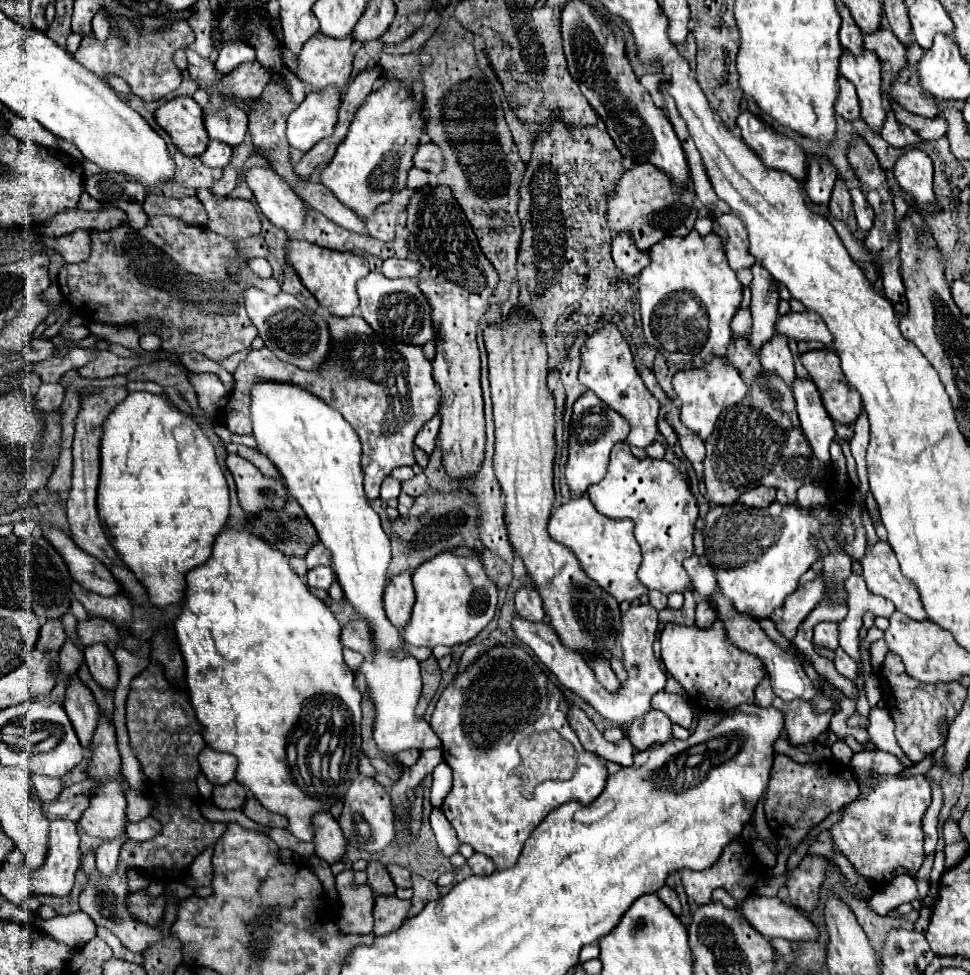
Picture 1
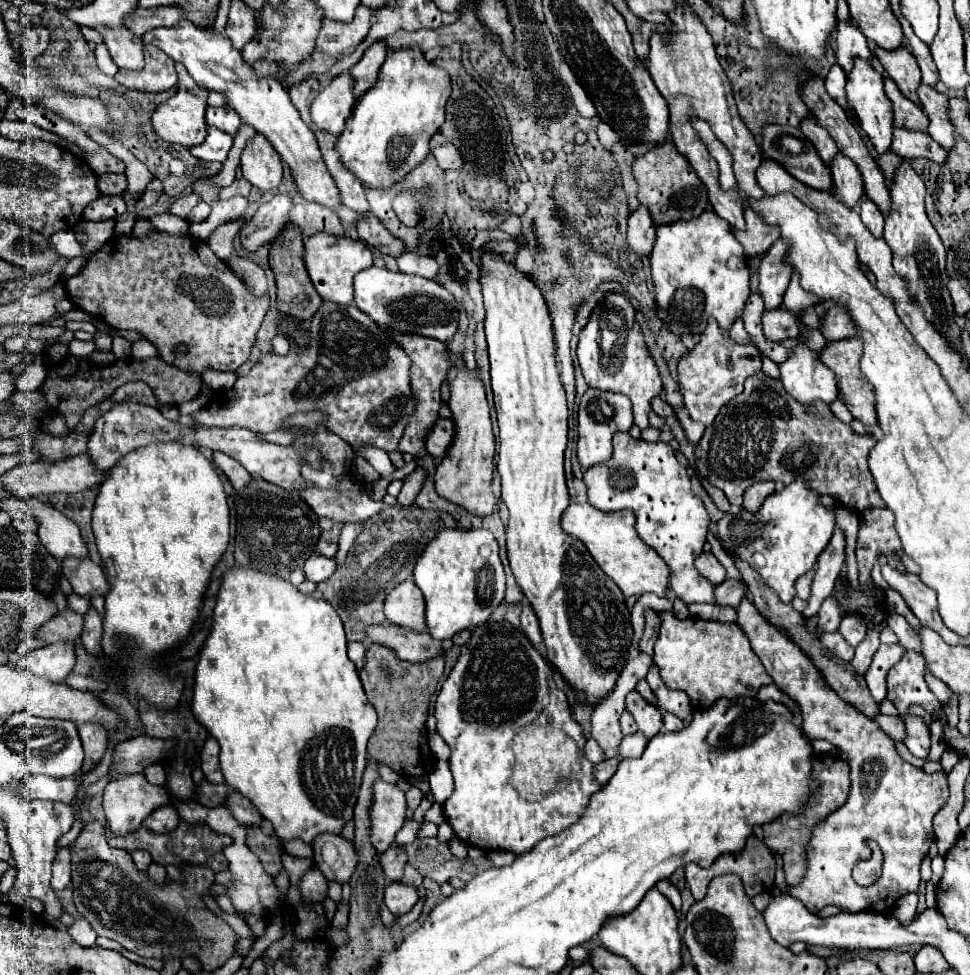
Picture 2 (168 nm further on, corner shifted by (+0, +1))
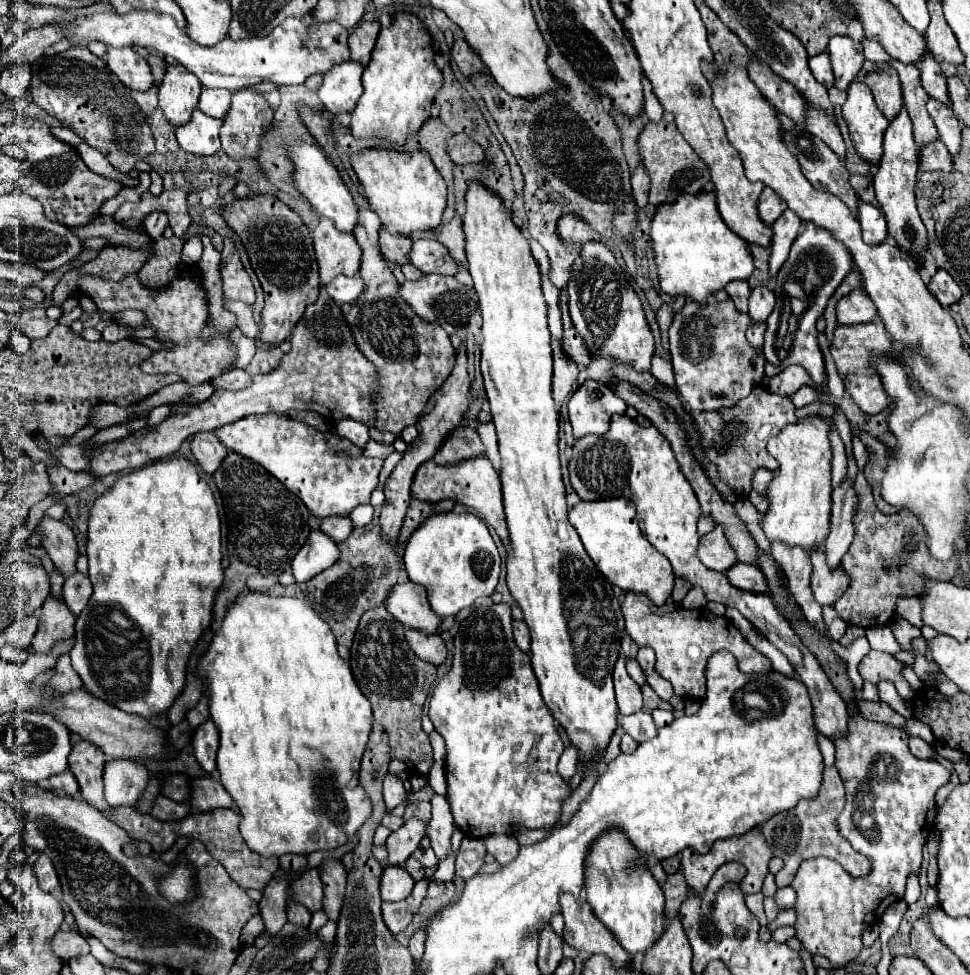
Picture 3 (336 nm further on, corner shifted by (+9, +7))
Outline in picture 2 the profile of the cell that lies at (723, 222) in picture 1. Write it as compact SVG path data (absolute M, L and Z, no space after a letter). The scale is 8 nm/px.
M753 209L745 211L745 221L747 221L747 229L745 231L733 229L733 235L743 245L747 257L763 255L771 247L771 243L779 239L777 227L769 227L767 223L761 223L761 217Z

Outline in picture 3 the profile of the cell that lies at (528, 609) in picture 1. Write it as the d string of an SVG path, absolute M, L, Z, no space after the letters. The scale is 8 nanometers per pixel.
M522 619L514 621L514 639L522 651L526 651L526 653L530 651L530 629L528 629L526 621L522 621Z

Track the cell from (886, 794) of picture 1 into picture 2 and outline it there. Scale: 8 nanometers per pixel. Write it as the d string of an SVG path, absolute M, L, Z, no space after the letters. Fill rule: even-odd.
M747 599L739 605L737 625L747 633L753 651L759 655L767 673L773 675L775 685L801 707L805 735L835 745L847 755L851 767L849 799L813 829L813 839L807 849L807 875L797 887L789 887L789 895L803 901L811 913L817 913L827 905L851 913L893 913L897 899L915 893L919 887L921 861L935 839L933 817L949 799L947 775L943 771L927 775L923 769L903 761L895 749L895 741L873 719L839 699L839 695L821 679L807 655L777 631L777 627L767 623ZM867 841L875 841L881 847L885 863L881 879L869 887L861 887L853 881L851 869L857 861L871 855Z

